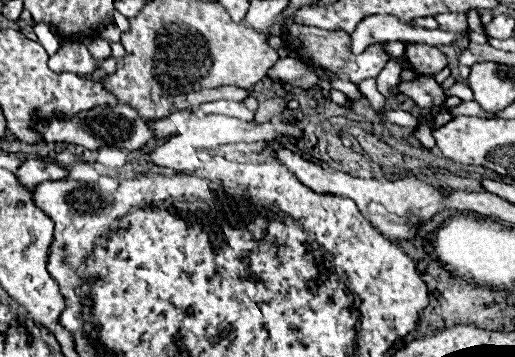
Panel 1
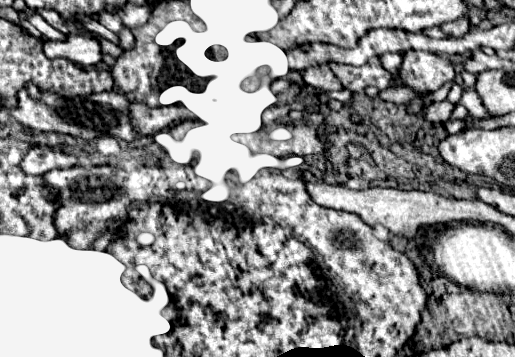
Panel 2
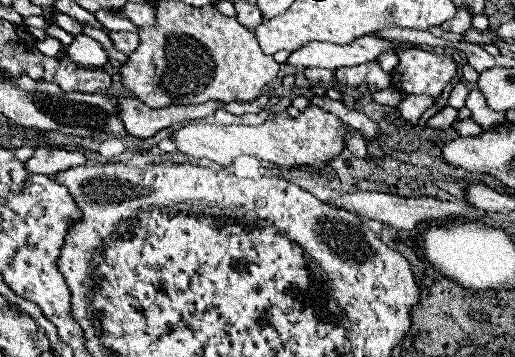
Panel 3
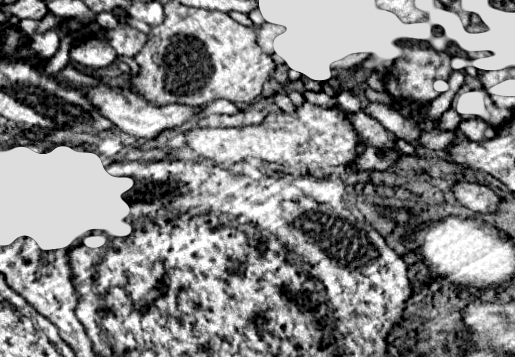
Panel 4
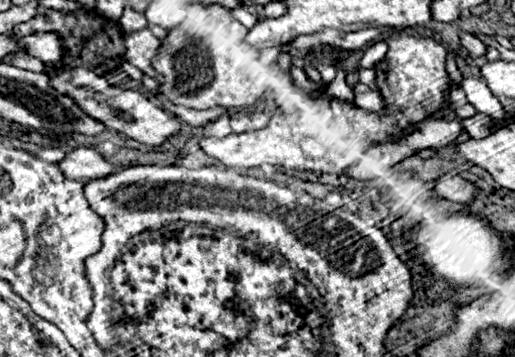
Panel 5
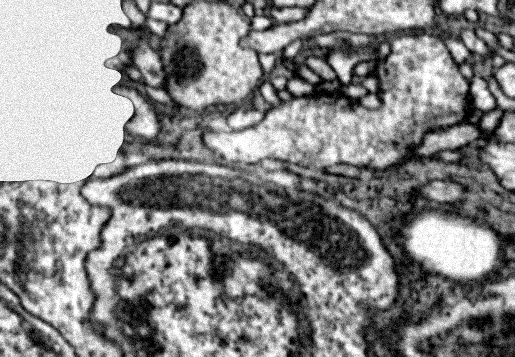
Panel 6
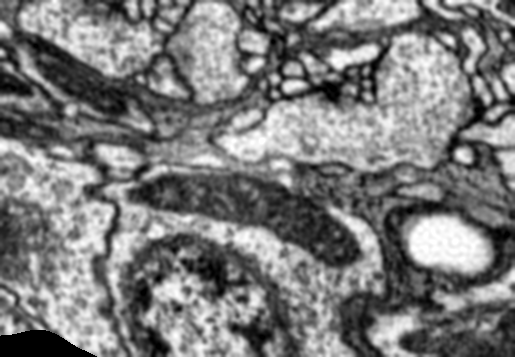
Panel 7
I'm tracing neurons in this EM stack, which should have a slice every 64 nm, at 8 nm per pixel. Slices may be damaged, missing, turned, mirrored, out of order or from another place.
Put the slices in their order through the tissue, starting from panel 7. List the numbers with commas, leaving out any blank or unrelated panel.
7, 6, 5, 4, 3, 2, 1

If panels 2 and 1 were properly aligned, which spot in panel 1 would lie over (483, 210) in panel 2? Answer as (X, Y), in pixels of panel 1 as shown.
(479, 200)

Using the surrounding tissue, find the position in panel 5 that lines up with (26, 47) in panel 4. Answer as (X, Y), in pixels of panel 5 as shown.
(32, 51)

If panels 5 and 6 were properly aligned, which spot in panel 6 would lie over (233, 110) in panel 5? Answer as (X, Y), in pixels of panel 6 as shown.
(227, 106)

